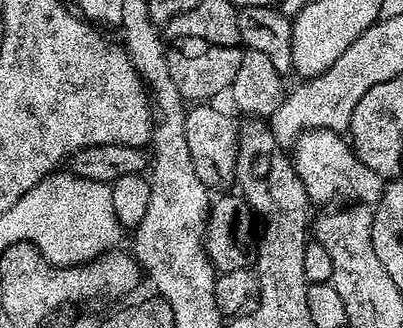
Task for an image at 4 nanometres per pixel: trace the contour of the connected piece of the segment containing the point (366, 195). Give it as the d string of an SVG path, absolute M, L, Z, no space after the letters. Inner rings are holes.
M316 129L299 135L292 149L291 159L308 198L317 206L347 203L373 206L379 202L387 183L386 179L378 176L371 168L361 164L350 143L338 131Z

